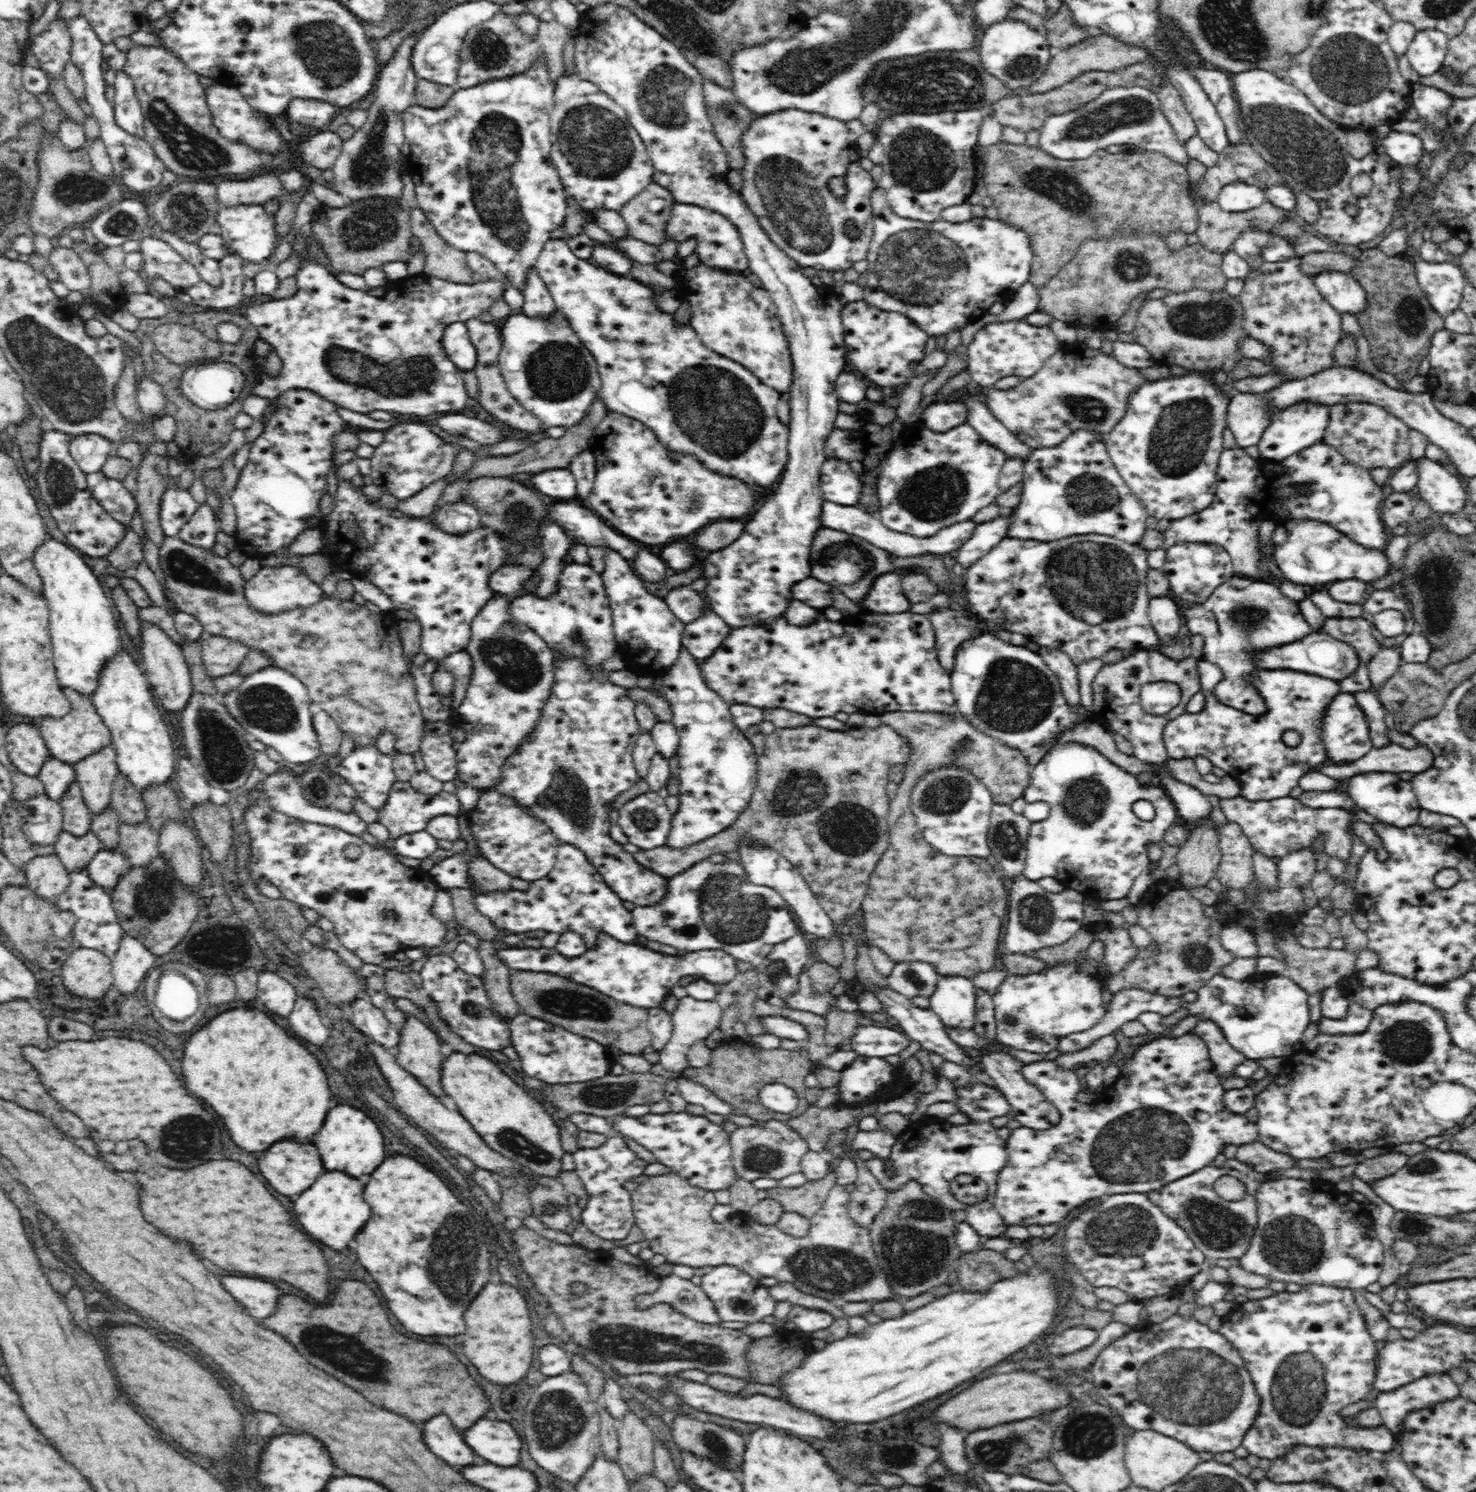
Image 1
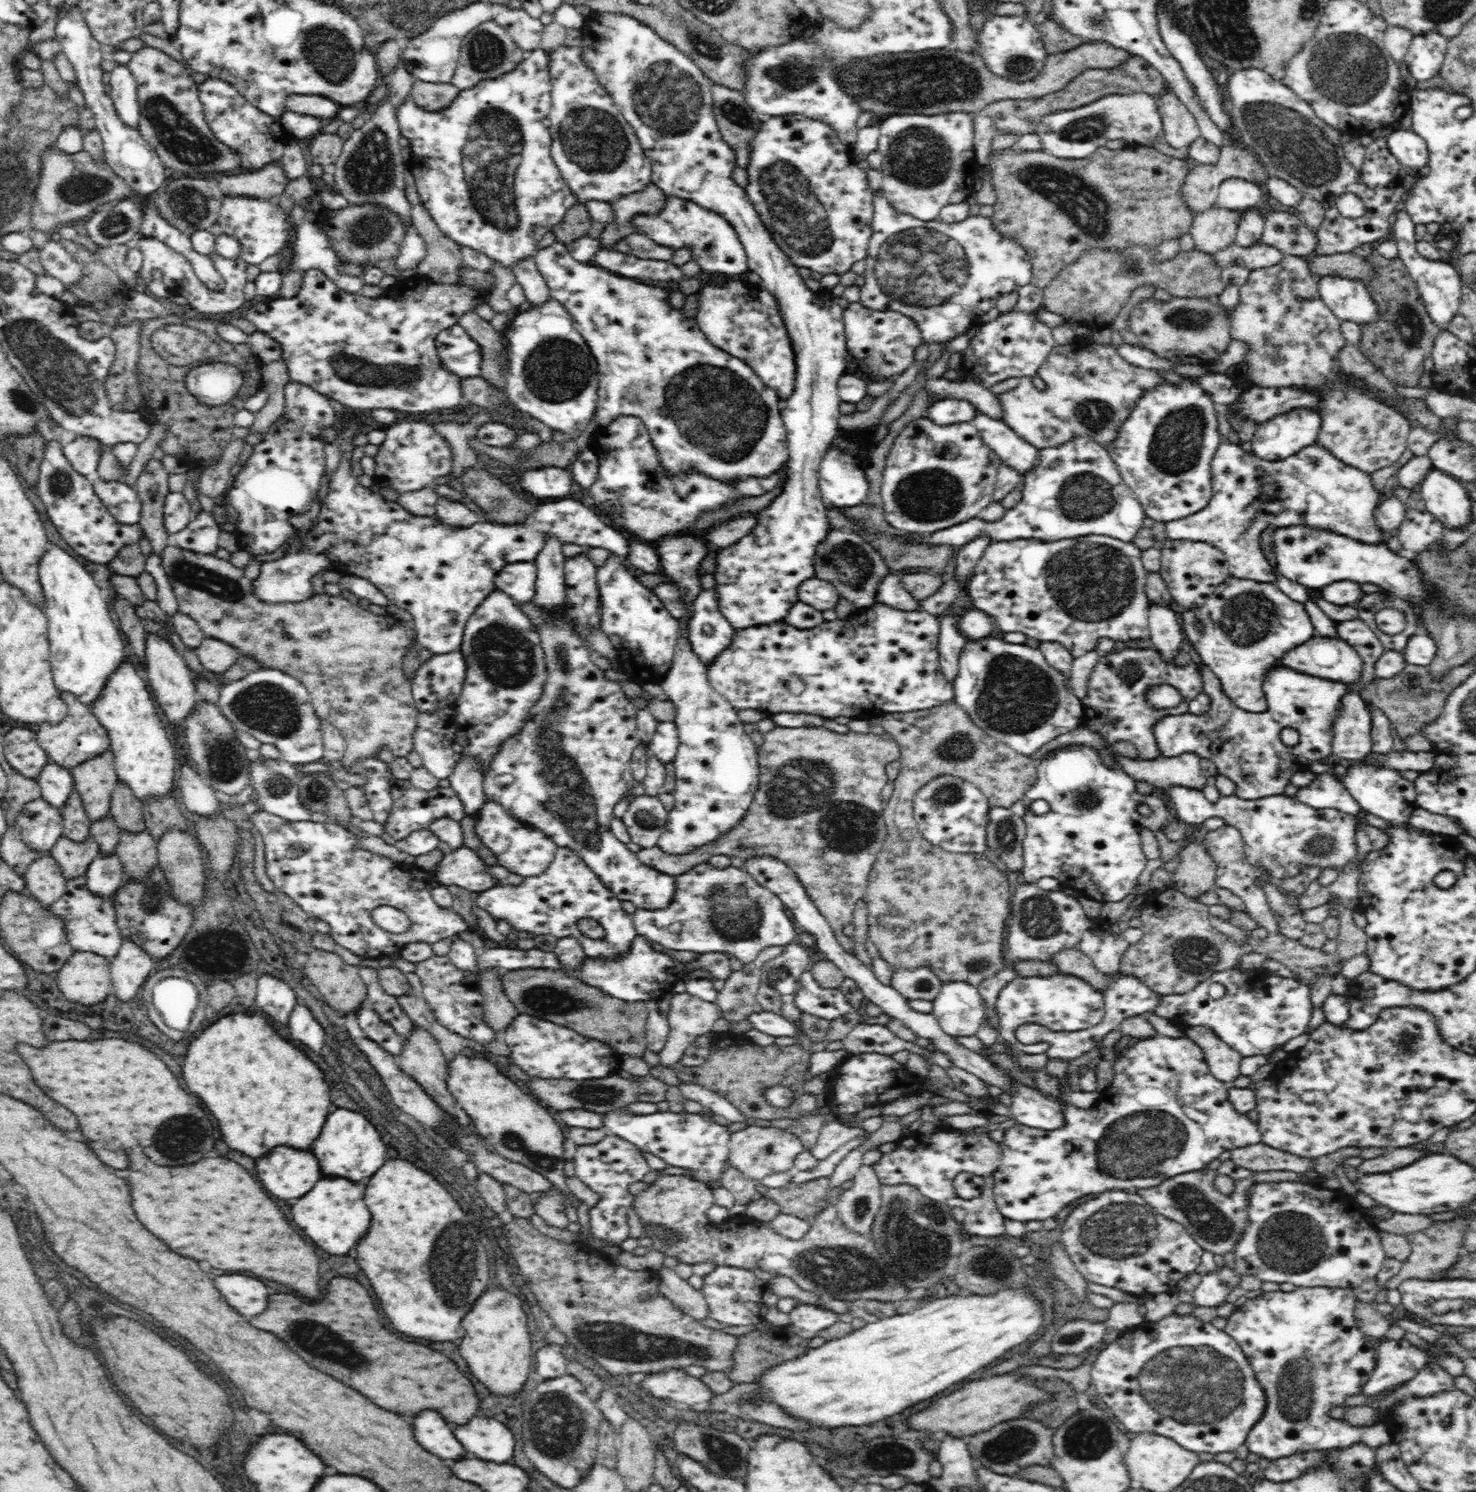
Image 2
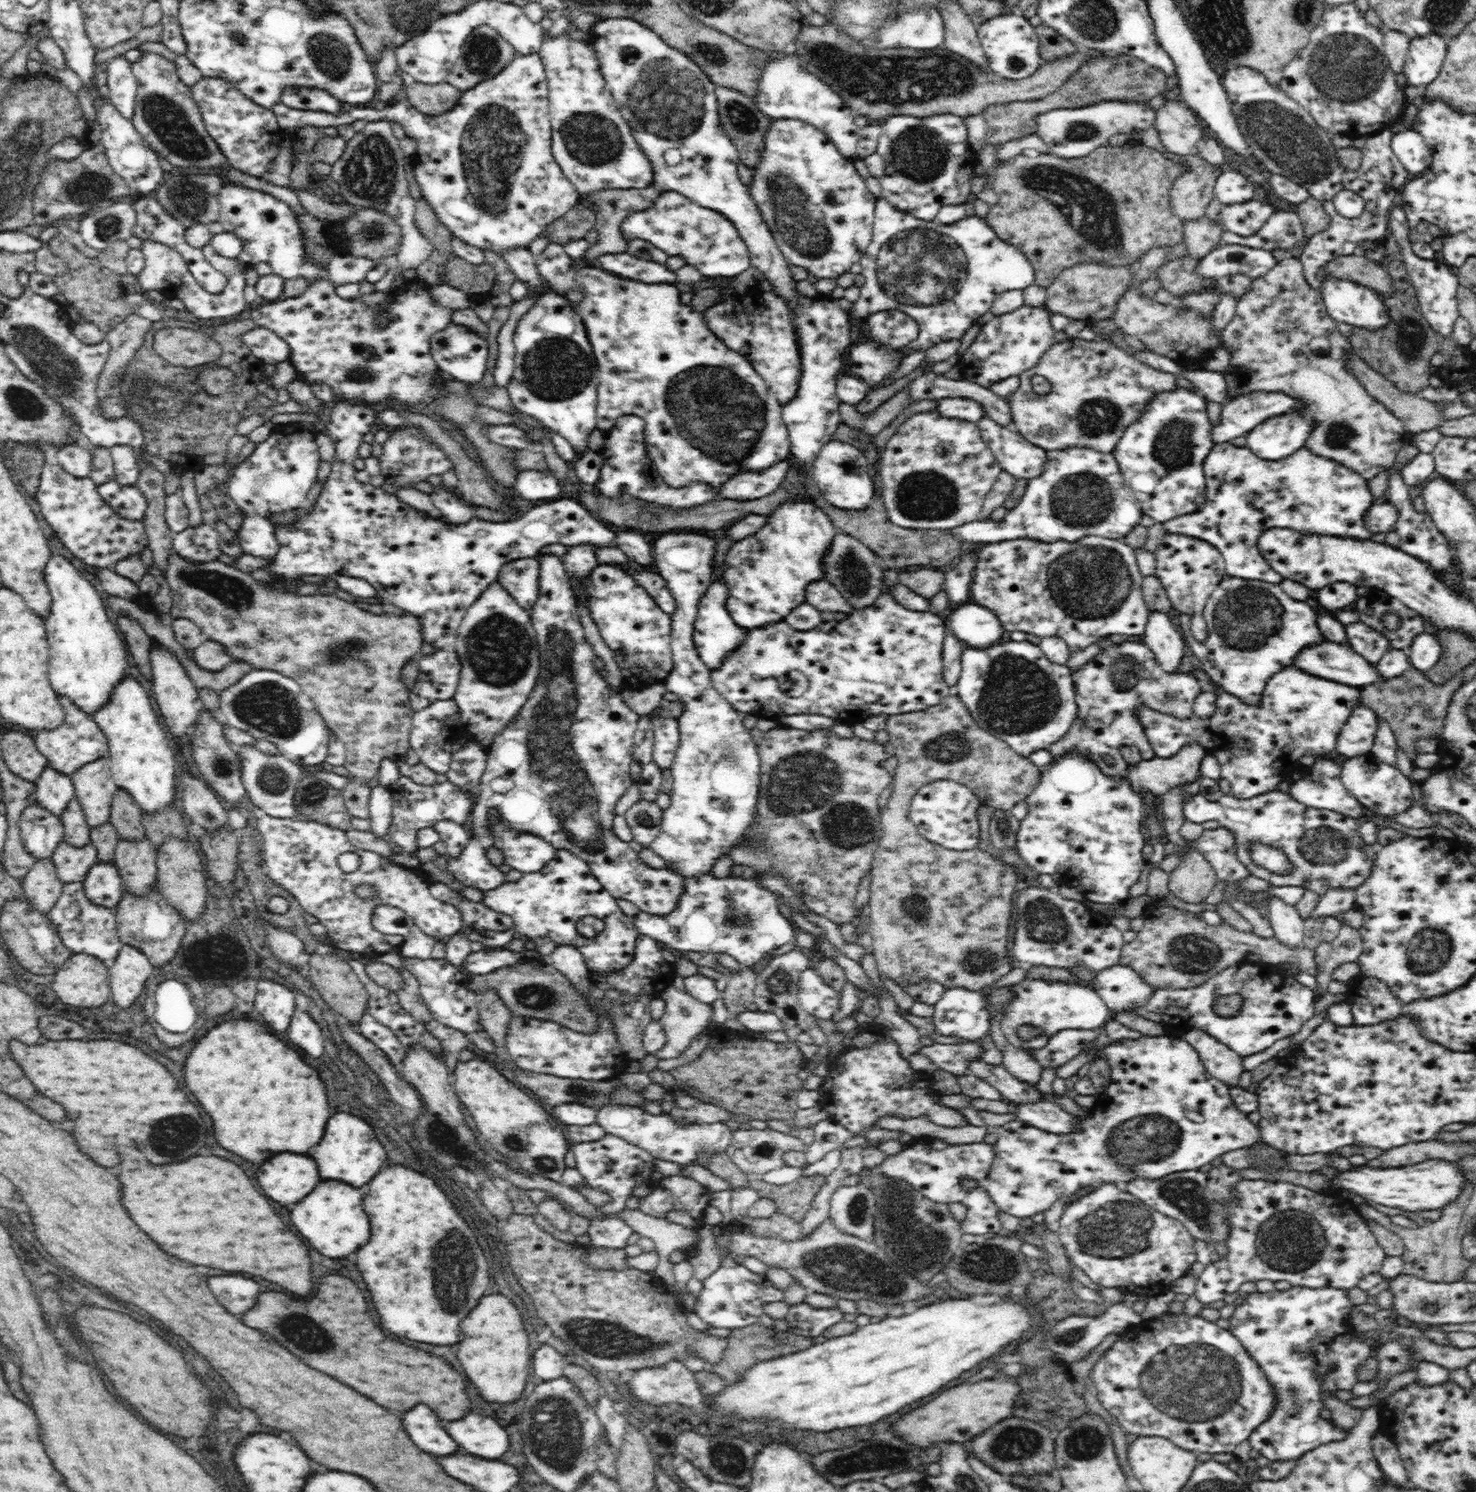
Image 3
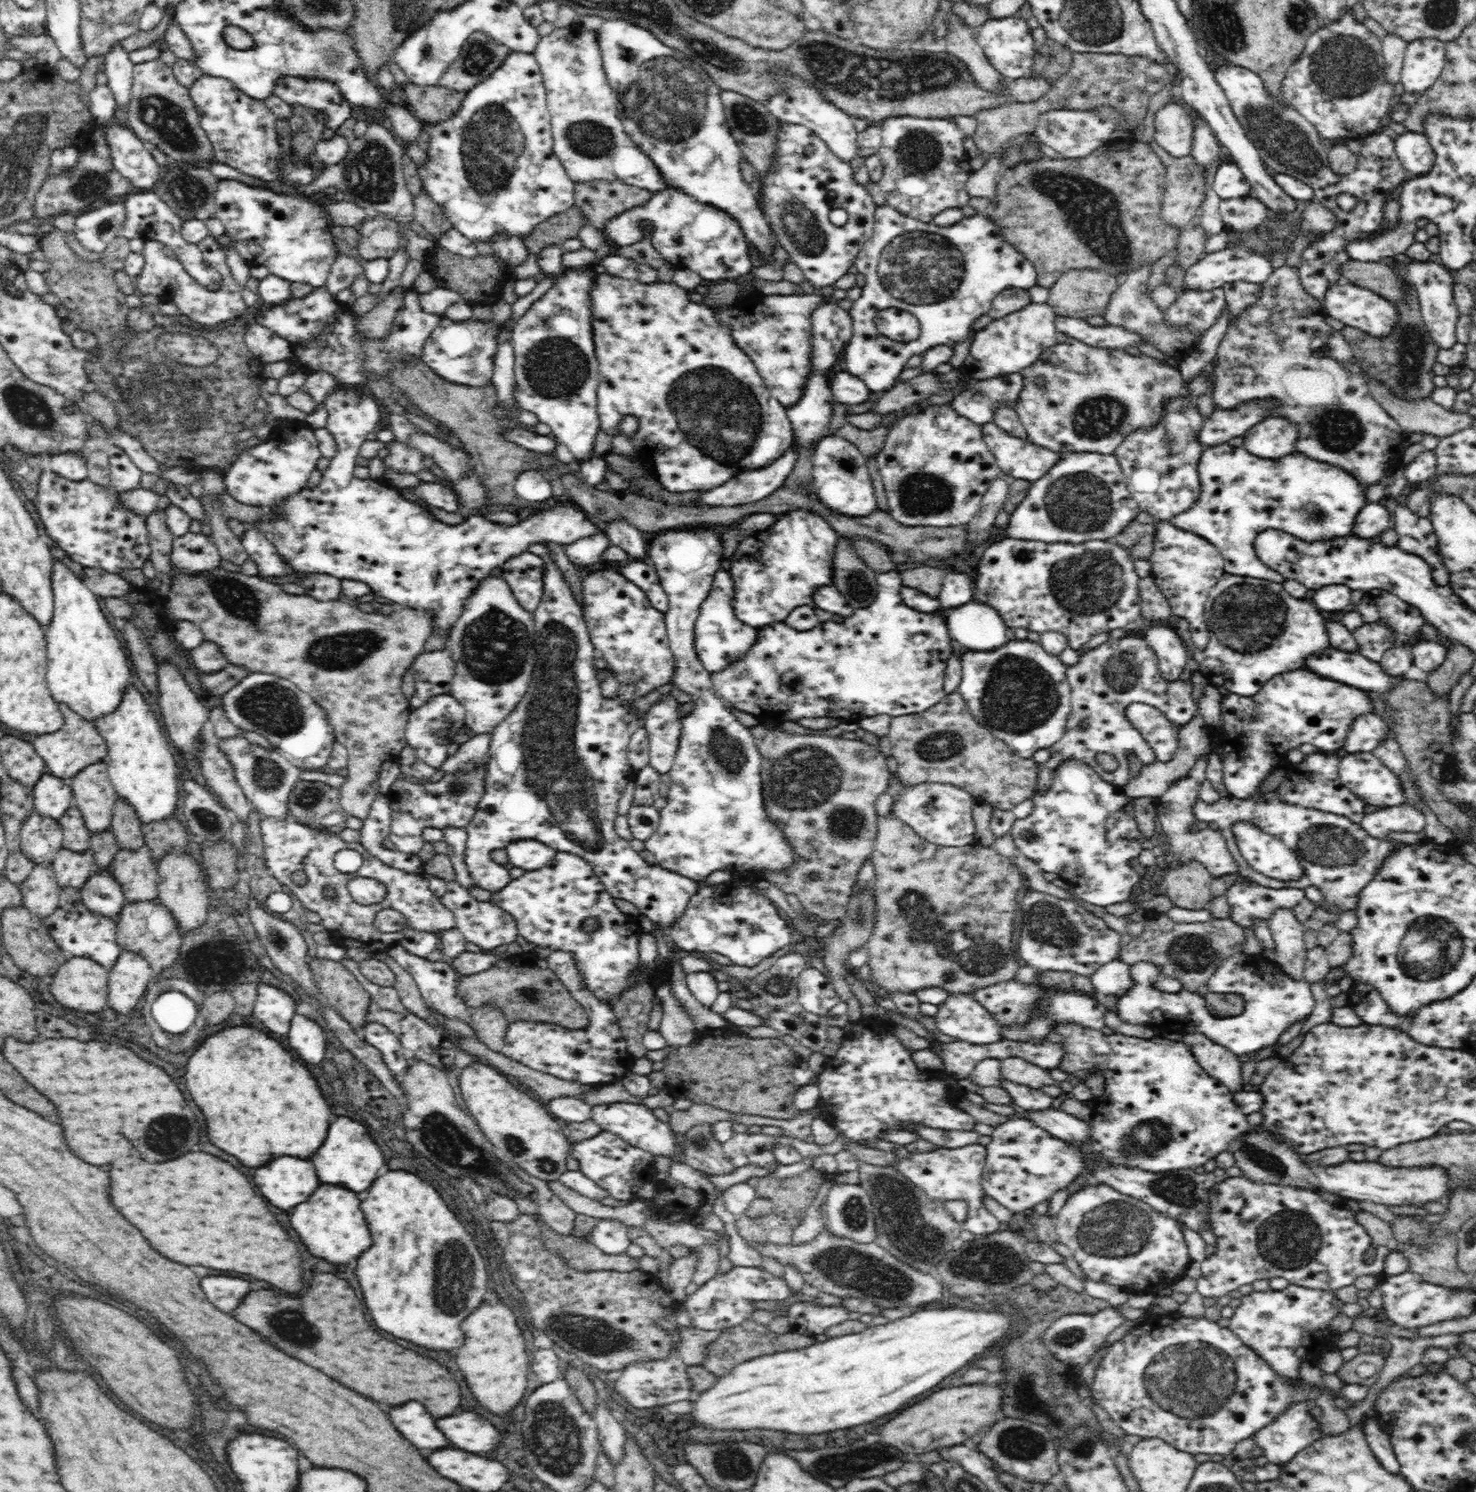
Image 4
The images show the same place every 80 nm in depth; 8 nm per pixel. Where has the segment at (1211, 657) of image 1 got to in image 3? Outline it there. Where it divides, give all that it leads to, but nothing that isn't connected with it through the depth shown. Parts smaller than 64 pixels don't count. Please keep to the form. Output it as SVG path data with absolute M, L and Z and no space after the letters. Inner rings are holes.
M1226 575L1212 591L1202 612L1208 636L1198 642L1190 631L1191 616L1180 613L1179 632L1200 659L1202 670L1223 691L1248 705L1259 705L1270 676L1294 664L1294 656L1324 638L1316 626L1316 612L1306 602L1290 598L1280 583L1246 580Z

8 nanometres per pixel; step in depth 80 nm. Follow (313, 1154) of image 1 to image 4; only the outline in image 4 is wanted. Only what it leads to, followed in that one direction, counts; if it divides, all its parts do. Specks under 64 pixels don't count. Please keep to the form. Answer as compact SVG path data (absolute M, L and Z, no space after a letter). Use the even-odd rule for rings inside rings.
M282 1156L264 1168L254 1172L262 1196L280 1210L288 1210L300 1202L306 1202L310 1194L320 1186L316 1170L308 1160Z

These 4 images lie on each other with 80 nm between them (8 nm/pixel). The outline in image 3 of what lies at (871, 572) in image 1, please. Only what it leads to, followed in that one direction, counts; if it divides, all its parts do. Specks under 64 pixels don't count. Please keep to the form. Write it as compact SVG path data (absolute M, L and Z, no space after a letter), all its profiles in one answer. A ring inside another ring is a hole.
M836 532L821 562L822 569L824 569L824 580L834 584L846 602L855 609L869 607L881 595L884 572L881 558L857 538Z

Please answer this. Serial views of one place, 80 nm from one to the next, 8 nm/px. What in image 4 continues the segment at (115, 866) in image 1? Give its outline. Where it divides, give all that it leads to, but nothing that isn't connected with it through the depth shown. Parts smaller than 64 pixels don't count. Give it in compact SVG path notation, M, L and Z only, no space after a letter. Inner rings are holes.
M97 870L86 880L80 889L81 899L90 912L116 920L127 903L126 897L113 873Z

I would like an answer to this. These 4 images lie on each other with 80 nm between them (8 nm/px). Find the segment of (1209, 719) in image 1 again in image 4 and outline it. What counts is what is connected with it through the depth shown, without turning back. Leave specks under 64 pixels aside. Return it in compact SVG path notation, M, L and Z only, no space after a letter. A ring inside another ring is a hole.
M1296 670L1286 672L1282 676L1274 676L1254 696L1242 697L1231 693L1221 697L1220 701L1223 726L1215 731L1210 729L1211 740L1216 740L1212 741L1212 748L1219 745L1226 752L1222 760L1225 788L1230 792L1230 796L1242 800L1250 798L1266 780L1268 773L1285 762L1285 756L1290 749L1311 744L1322 753L1340 752L1354 720L1374 713L1374 705L1366 691L1320 677L1310 670ZM1132 703L1126 710L1126 717L1129 722L1142 734L1152 747L1157 760L1170 762L1176 752L1177 735L1180 728L1168 721L1153 706L1144 703Z

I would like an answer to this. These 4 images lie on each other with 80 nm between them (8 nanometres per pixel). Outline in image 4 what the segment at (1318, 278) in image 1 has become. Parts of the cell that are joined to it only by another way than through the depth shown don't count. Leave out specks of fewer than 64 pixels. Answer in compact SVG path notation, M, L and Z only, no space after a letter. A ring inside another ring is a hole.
M1341 282L1330 286L1324 296L1325 313L1333 319L1368 333L1372 336L1388 336L1398 323L1399 315L1394 304L1370 289L1362 288L1350 282Z

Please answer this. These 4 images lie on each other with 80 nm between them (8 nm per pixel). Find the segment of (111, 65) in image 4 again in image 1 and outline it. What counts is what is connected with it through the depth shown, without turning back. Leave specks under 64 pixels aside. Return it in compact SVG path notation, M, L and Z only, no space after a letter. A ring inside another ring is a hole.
M122 70L116 71L113 87L115 95L111 103L116 123L129 135L144 139L144 117L135 93L132 77L126 75Z

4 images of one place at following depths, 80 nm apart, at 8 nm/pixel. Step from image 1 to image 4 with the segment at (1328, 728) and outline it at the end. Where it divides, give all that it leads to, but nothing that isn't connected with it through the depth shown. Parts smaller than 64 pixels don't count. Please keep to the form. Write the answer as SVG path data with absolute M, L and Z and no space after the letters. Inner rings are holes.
M1374 713L1366 714L1354 720L1340 753L1373 752L1386 738L1395 738L1388 724Z

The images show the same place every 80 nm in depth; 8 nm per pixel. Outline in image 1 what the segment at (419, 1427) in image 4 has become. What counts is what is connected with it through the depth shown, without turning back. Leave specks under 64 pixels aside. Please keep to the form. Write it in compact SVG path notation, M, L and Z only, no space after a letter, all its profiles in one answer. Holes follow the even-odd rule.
M438 1414L426 1420L422 1424L422 1430L424 1430L424 1442L428 1444L428 1448L448 1464L465 1467L472 1463L483 1462L483 1459L462 1440L460 1430L454 1428L448 1416Z

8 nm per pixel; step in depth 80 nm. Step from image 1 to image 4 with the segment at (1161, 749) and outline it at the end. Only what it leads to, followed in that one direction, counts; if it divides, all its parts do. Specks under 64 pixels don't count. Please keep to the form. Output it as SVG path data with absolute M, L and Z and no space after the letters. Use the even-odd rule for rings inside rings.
M1126 636L1126 638L1110 638L1110 640L1107 640L1104 644L1098 646L1098 648L1082 653L1080 661L1076 662L1074 666L1068 666L1066 677L1071 689L1072 712L1070 716L1068 716L1065 734L1056 744L1053 744L1053 746L1049 748L1049 752L1051 753L1050 758L1043 764L1037 765L1038 784L1036 784L1036 792L1048 793L1050 791L1053 782L1052 778L1054 778L1054 770L1058 768L1064 760L1076 759L1080 762L1090 764L1104 780L1110 782L1112 785L1122 786L1122 788L1128 784L1131 778L1131 775L1128 774L1128 754L1134 754L1144 766L1156 762L1157 756L1154 754L1152 747L1142 734L1129 722L1129 718L1126 717L1126 710L1129 704L1144 703L1153 706L1159 712L1162 712L1162 715L1166 716L1168 721L1176 727L1186 725L1194 718L1194 714L1198 711L1197 703L1194 702L1193 680L1189 682L1182 682L1182 680L1166 681L1158 669L1158 662L1154 650L1146 642L1146 639L1138 638L1138 636ZM1082 723L1088 723L1088 727L1081 729ZM1098 752L1112 754L1119 763L1118 767L1114 771L1106 771L1103 769L1098 765L1098 761L1096 761L1096 754L1098 754Z

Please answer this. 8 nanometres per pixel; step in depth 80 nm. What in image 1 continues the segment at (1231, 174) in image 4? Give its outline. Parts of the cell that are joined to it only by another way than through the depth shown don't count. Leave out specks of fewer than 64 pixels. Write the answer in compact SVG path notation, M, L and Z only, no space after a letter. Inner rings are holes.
M1234 182L1222 188L1217 204L1227 212L1246 212L1267 202L1265 191L1256 185Z

